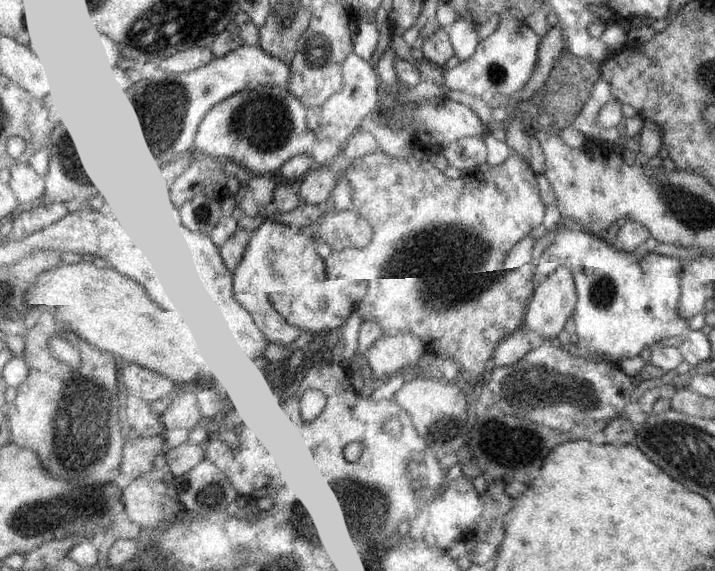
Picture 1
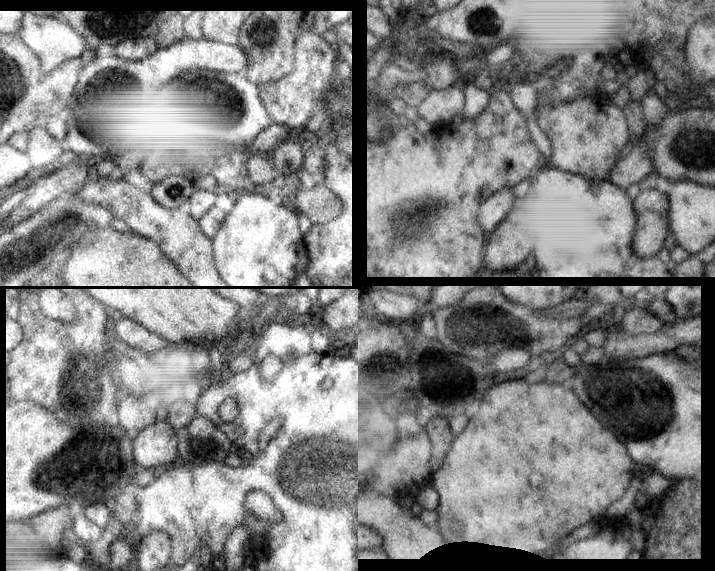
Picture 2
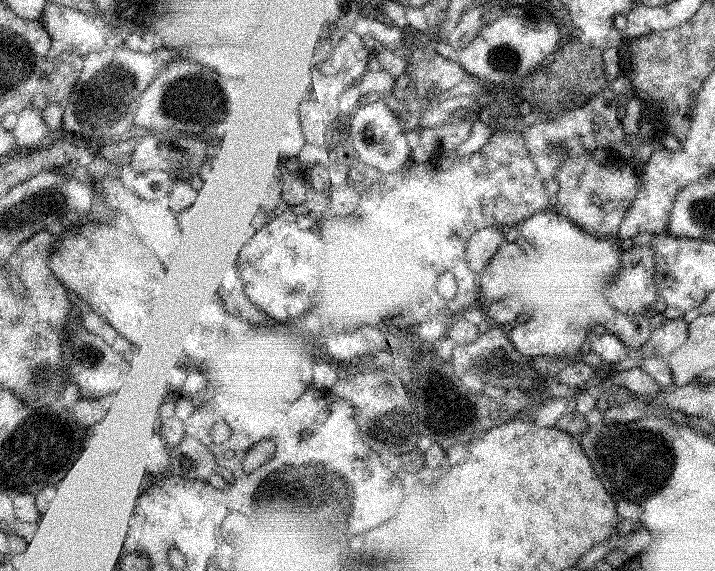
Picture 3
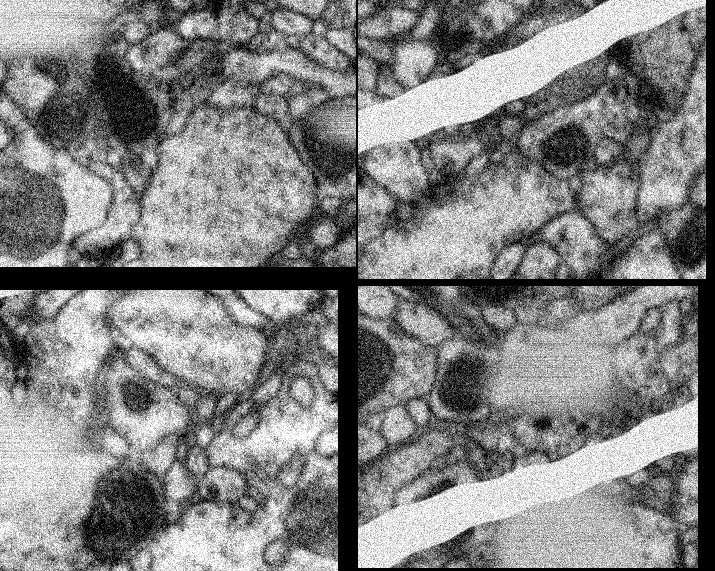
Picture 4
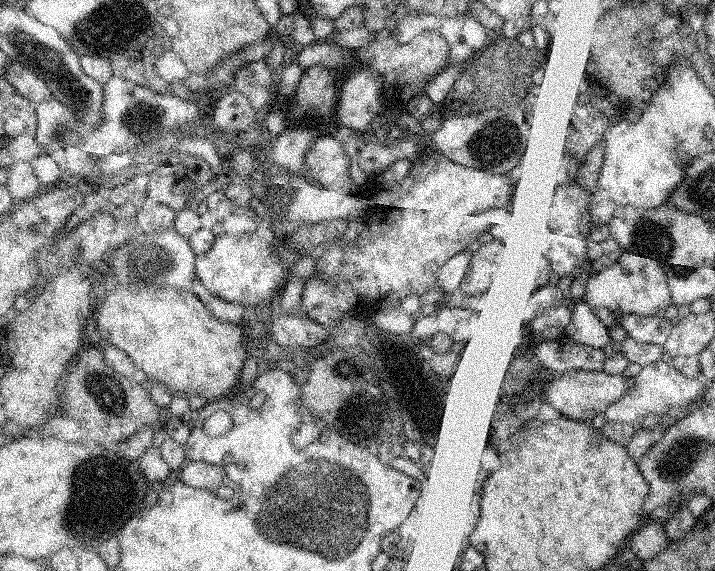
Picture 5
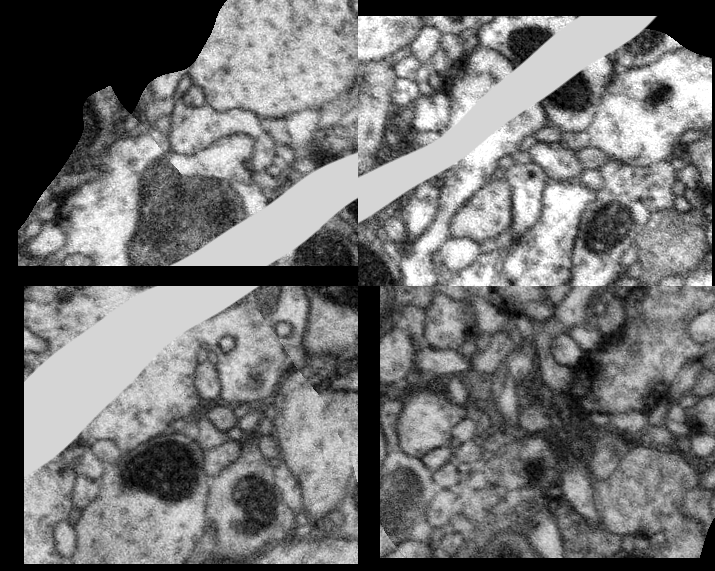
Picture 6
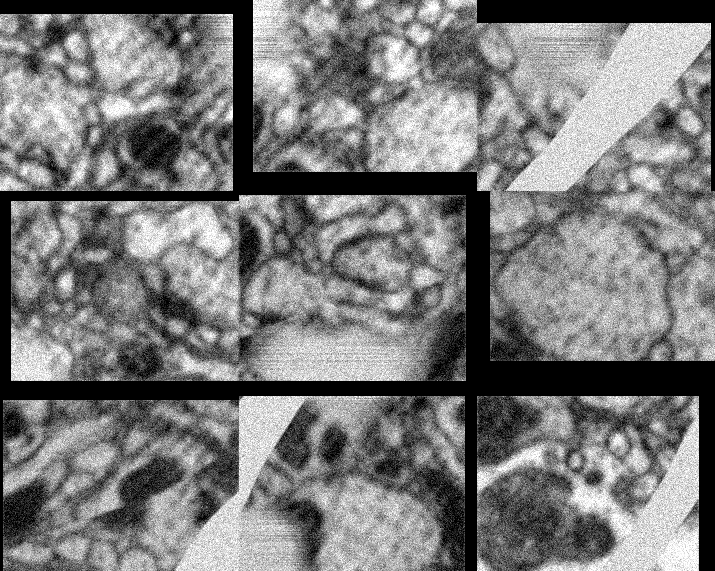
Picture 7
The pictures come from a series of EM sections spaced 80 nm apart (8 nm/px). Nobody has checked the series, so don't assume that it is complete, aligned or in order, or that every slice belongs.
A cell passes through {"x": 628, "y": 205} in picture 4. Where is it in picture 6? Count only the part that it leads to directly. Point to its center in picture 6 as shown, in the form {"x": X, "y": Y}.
{"x": 561, "y": 164}

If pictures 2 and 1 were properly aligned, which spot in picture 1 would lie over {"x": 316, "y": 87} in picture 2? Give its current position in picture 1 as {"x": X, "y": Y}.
{"x": 357, "y": 111}

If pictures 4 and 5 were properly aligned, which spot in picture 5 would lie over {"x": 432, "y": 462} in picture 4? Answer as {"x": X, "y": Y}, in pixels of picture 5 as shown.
{"x": 64, "y": 219}

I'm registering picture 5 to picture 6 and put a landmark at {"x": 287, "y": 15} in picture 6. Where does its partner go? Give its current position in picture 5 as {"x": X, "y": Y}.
{"x": 576, "y": 497}

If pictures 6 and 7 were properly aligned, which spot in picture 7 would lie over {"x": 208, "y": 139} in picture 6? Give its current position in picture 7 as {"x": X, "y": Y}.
{"x": 701, "y": 322}

